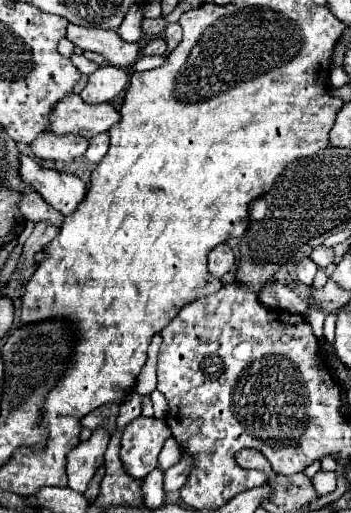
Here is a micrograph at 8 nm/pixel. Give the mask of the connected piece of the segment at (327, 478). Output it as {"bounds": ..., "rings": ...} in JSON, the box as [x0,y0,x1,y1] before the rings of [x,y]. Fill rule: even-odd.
{"bounds":[313,473,335,497],"rings":[[[317,473],[315,477],[313,477],[313,485],[315,485],[315,491],[319,491],[317,495],[319,497],[323,497],[323,495],[327,495],[327,493],[333,493],[335,491],[335,473]]]}

